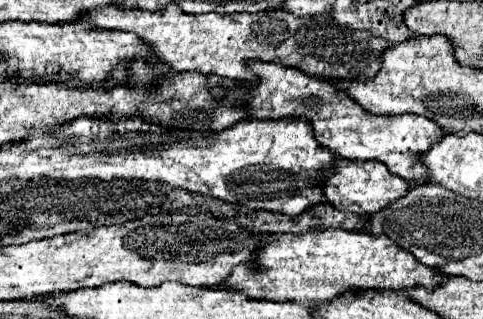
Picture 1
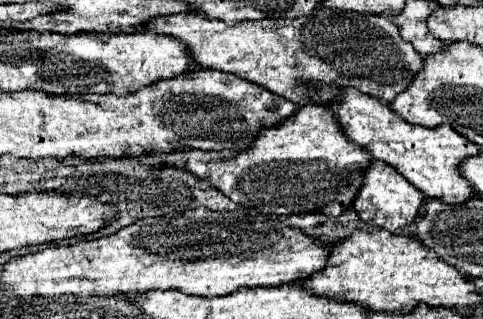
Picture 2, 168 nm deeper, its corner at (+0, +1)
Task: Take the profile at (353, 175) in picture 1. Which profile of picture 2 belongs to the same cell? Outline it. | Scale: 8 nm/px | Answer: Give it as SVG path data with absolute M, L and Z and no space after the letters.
M373 161L365 171L365 183L357 199L353 201L353 209L367 225L395 233L395 229L403 229L415 221L423 203L425 203L425 195L417 187L413 187L405 177L401 177L399 171L395 171L389 163Z

